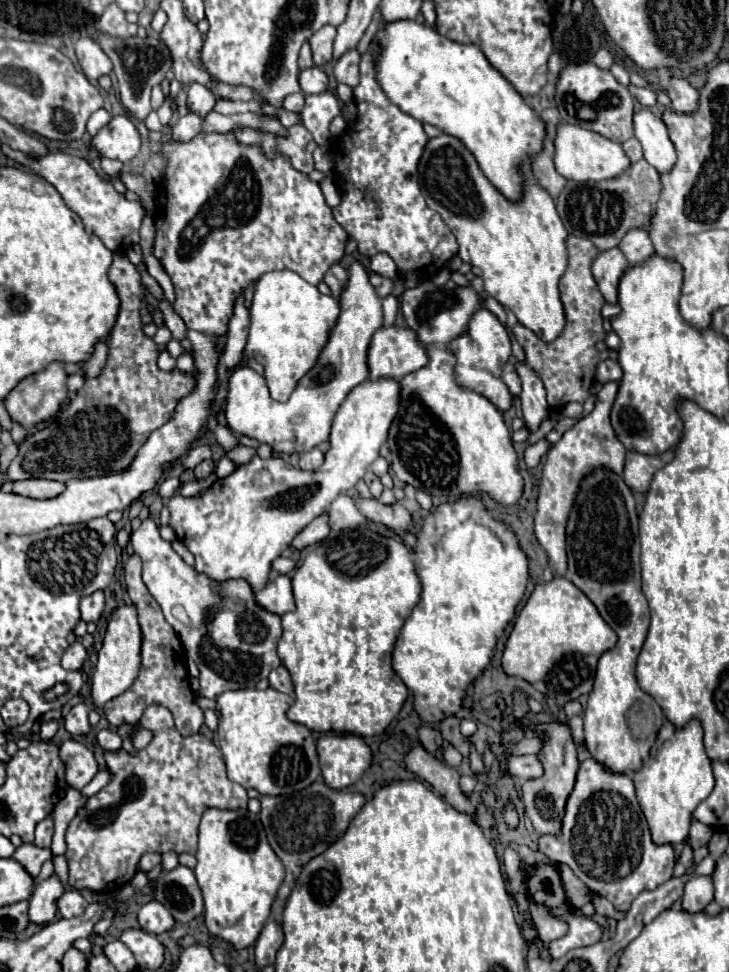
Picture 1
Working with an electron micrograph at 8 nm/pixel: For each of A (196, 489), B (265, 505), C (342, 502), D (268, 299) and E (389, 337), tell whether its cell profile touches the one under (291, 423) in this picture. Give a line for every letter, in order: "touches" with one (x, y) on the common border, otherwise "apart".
A: apart
B: touches (341, 404)
C: apart
D: touches (310, 369)
E: touches (367, 350)

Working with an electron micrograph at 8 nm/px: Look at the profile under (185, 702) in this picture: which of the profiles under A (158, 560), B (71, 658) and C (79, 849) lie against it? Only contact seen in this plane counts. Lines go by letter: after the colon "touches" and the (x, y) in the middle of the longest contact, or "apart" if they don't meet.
A: touches (158, 604)
B: apart
C: touches (172, 719)

